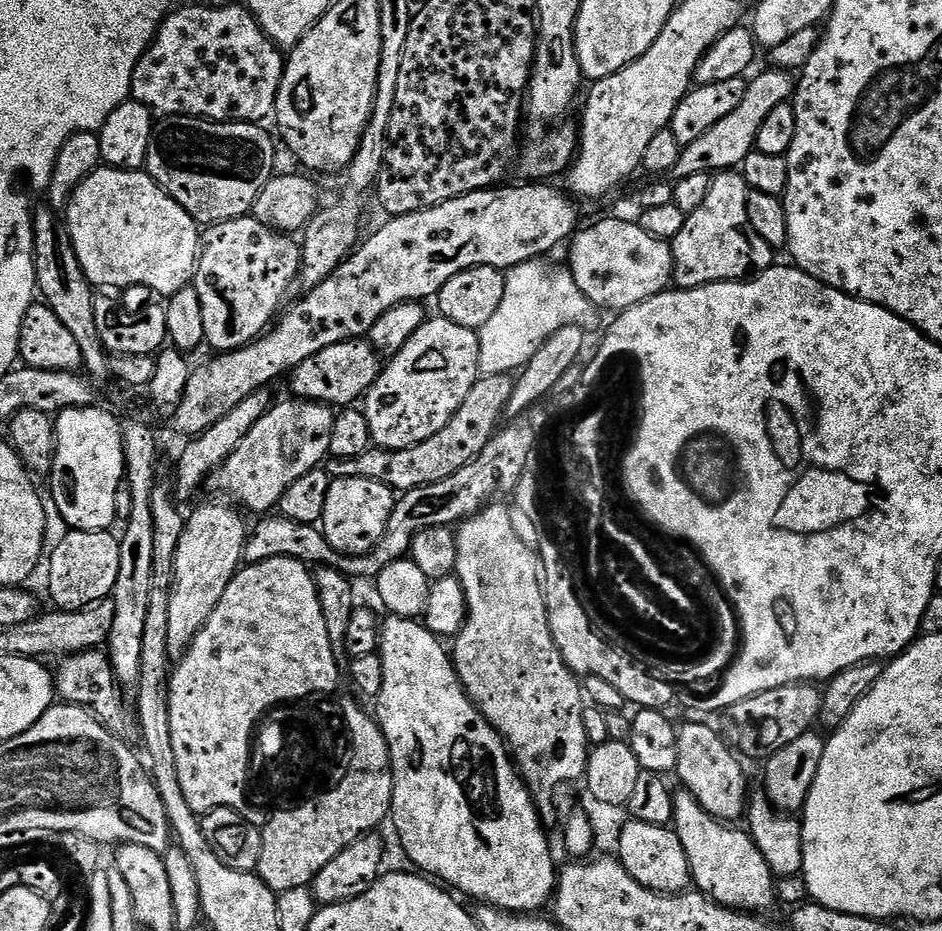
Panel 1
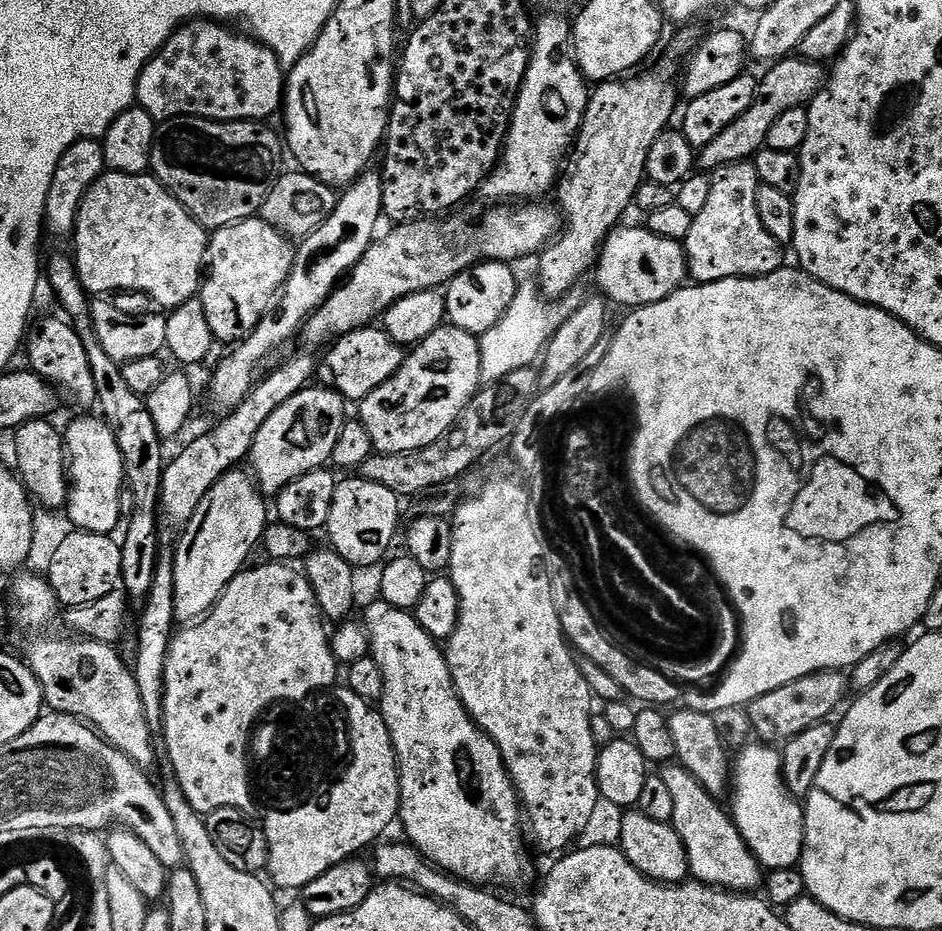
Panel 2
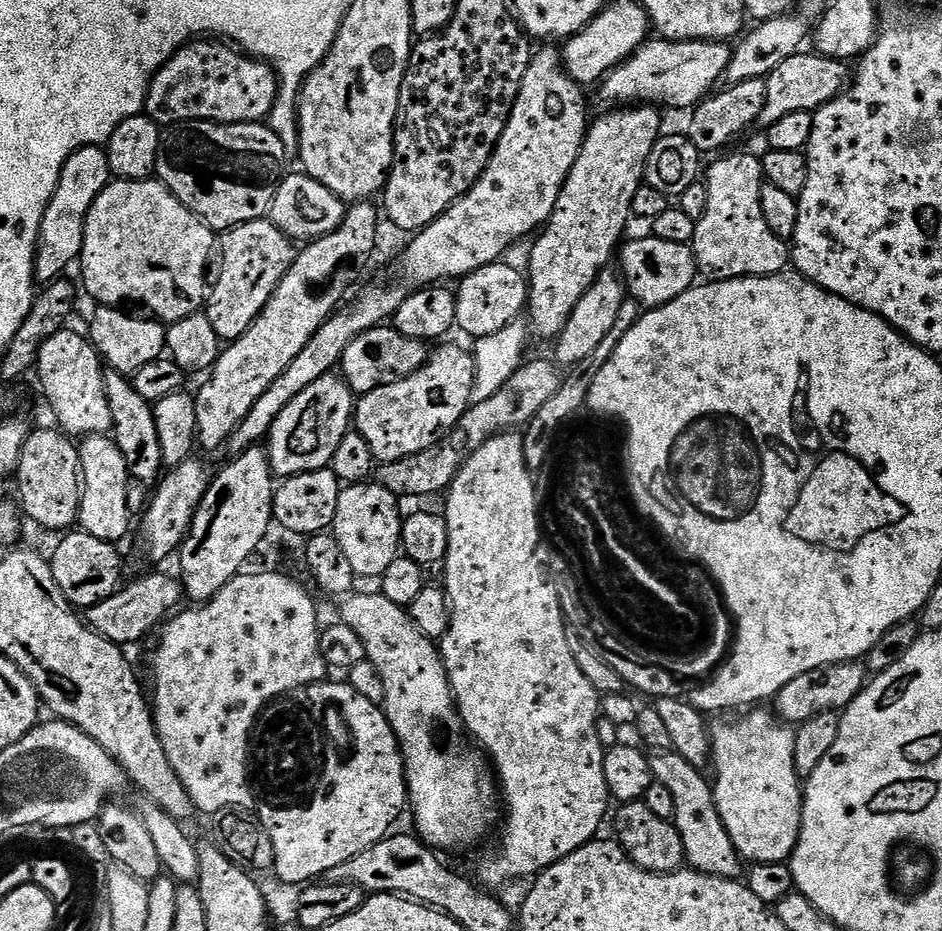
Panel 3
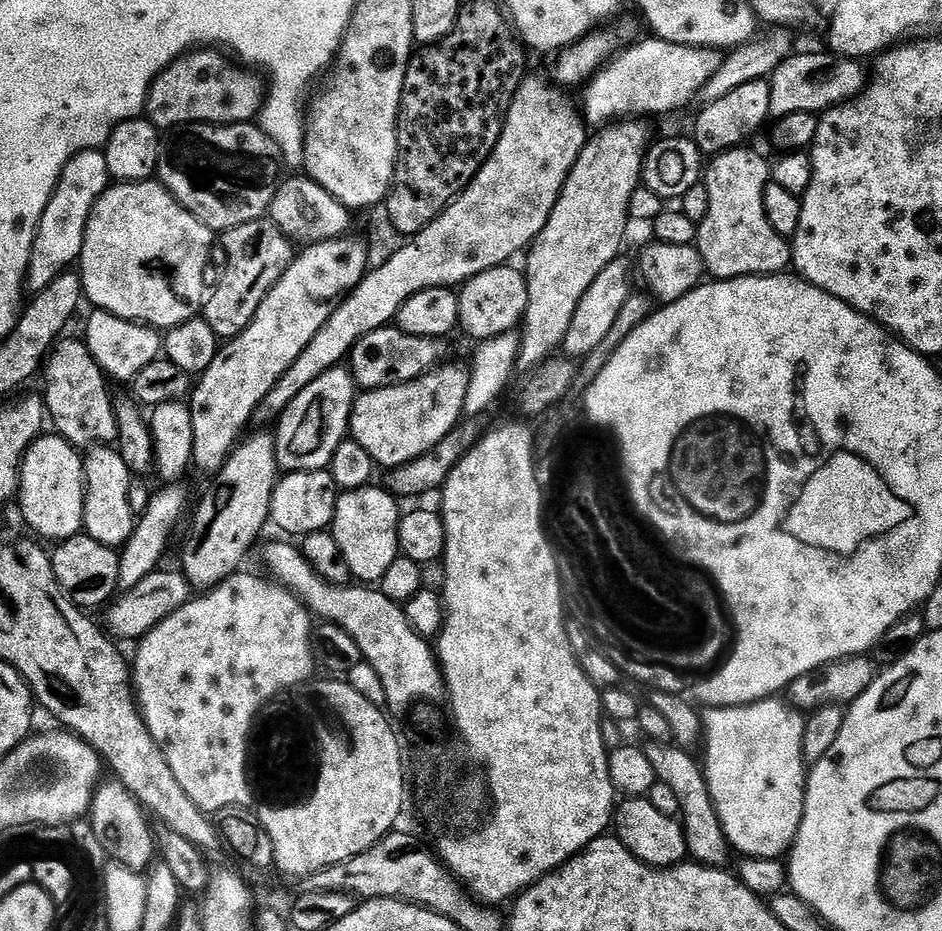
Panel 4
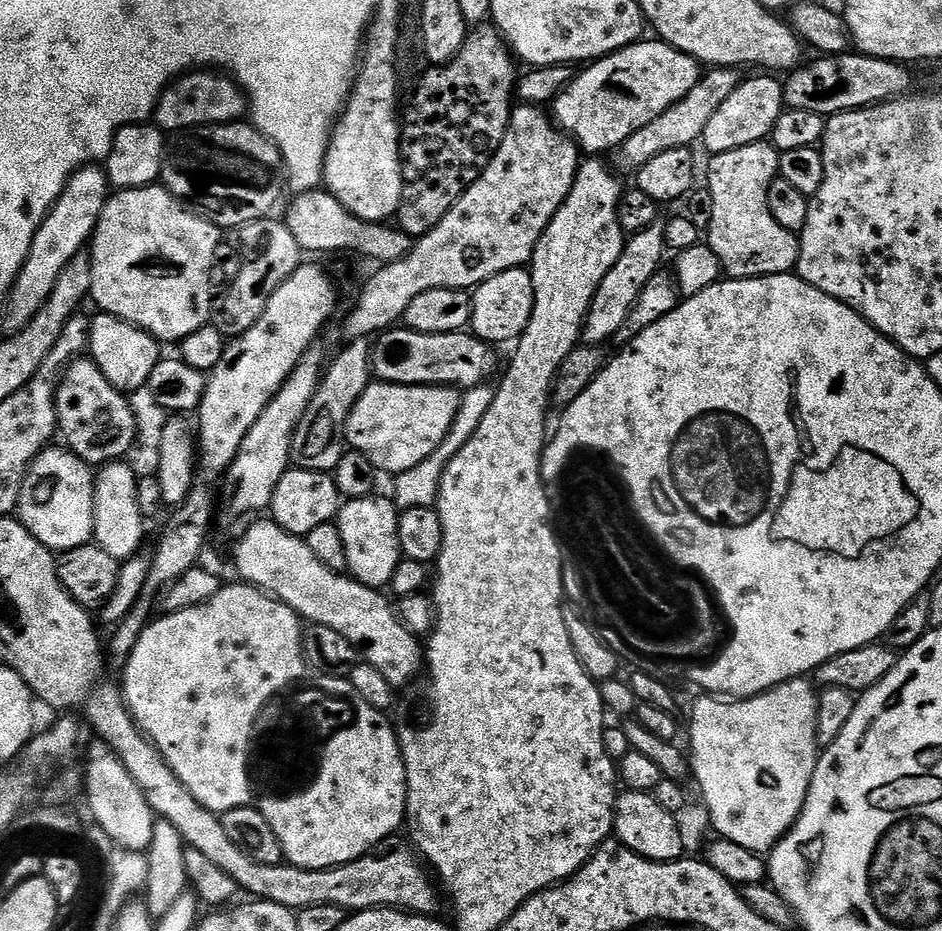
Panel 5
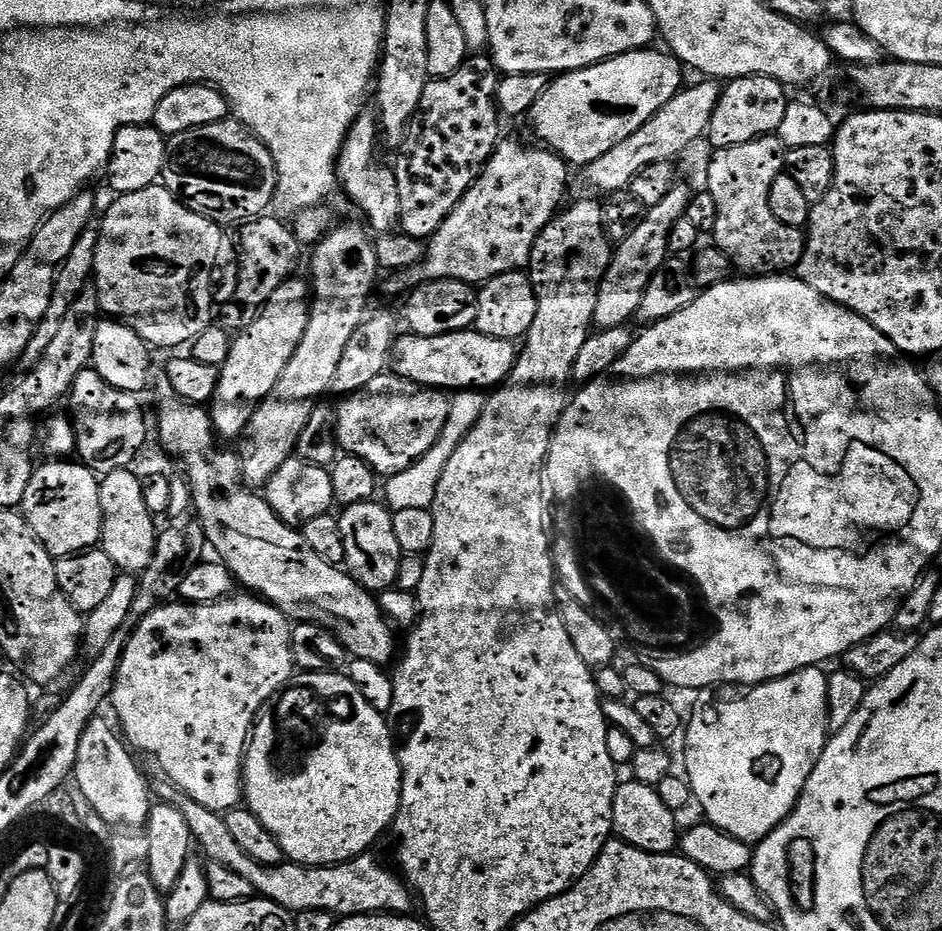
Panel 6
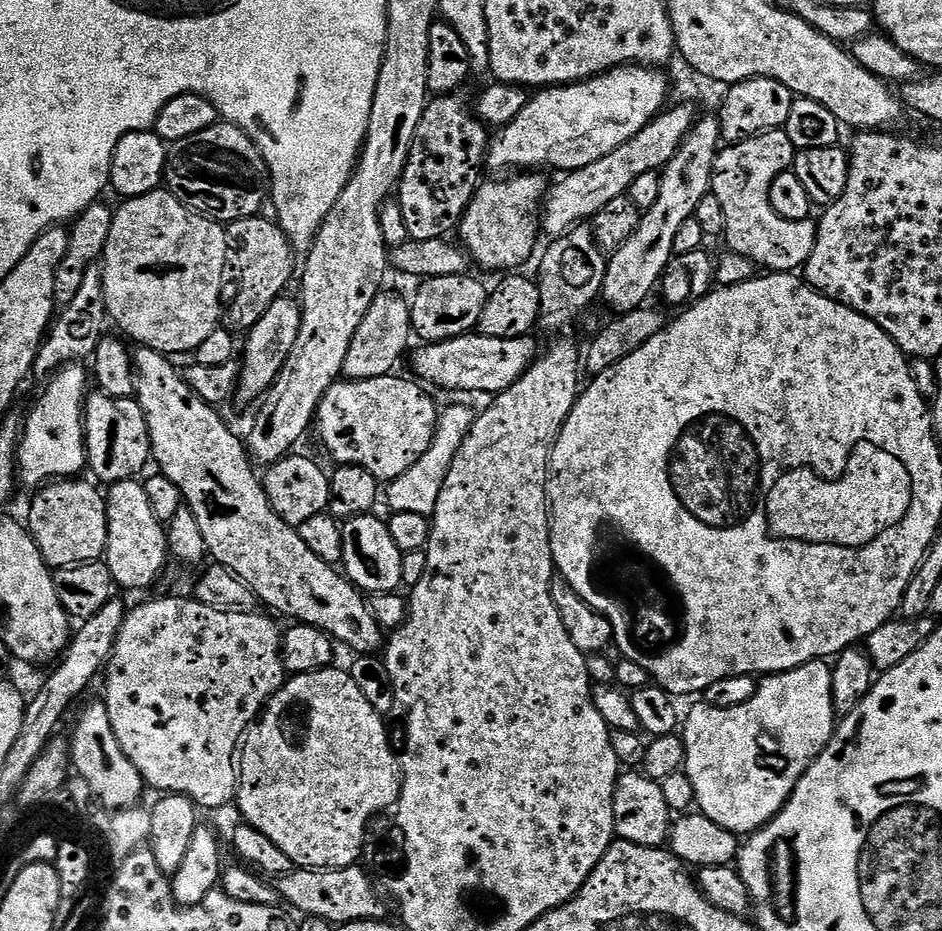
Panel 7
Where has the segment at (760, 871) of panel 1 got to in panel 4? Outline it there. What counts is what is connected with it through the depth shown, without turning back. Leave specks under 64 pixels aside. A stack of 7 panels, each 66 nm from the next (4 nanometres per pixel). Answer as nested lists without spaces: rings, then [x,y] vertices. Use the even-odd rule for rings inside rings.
[[[653,740],[643,745],[646,758],[654,765],[654,774],[657,780],[671,786],[674,794],[680,796],[680,811],[684,825],[684,837],[688,843],[688,856],[697,864],[720,866],[725,862],[730,845],[724,837],[724,831],[718,818],[718,810],[714,806],[712,796],[708,793],[708,783],[704,777],[704,770],[699,759],[691,756],[689,749],[677,746],[675,743],[659,744]]]

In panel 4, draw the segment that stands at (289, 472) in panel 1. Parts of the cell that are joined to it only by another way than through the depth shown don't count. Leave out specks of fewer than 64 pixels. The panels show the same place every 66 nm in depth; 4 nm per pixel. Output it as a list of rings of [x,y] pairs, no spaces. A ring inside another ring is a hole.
[[[342,364],[316,378],[306,386],[290,406],[279,415],[276,437],[276,462],[287,472],[314,472],[327,469],[334,451],[347,437],[351,427],[352,410],[358,398],[358,385],[351,371]]]

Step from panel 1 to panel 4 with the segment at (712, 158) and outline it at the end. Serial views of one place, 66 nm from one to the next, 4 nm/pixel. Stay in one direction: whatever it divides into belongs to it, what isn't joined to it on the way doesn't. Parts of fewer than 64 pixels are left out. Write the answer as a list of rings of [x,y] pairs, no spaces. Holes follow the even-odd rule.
[[[831,51],[804,52],[787,56],[770,77],[770,110],[779,118],[795,112],[823,114],[830,108],[837,108],[856,99],[869,83],[870,76],[864,73],[859,59],[837,56]]]

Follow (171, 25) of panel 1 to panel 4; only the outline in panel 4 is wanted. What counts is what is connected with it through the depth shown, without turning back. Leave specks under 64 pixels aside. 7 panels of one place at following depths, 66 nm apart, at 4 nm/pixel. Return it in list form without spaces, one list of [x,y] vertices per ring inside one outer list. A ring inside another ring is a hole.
[[[189,50],[152,84],[146,105],[147,119],[161,130],[180,128],[183,124],[247,124],[255,121],[264,107],[266,88],[259,75],[251,74],[256,75],[233,62],[223,51]]]

